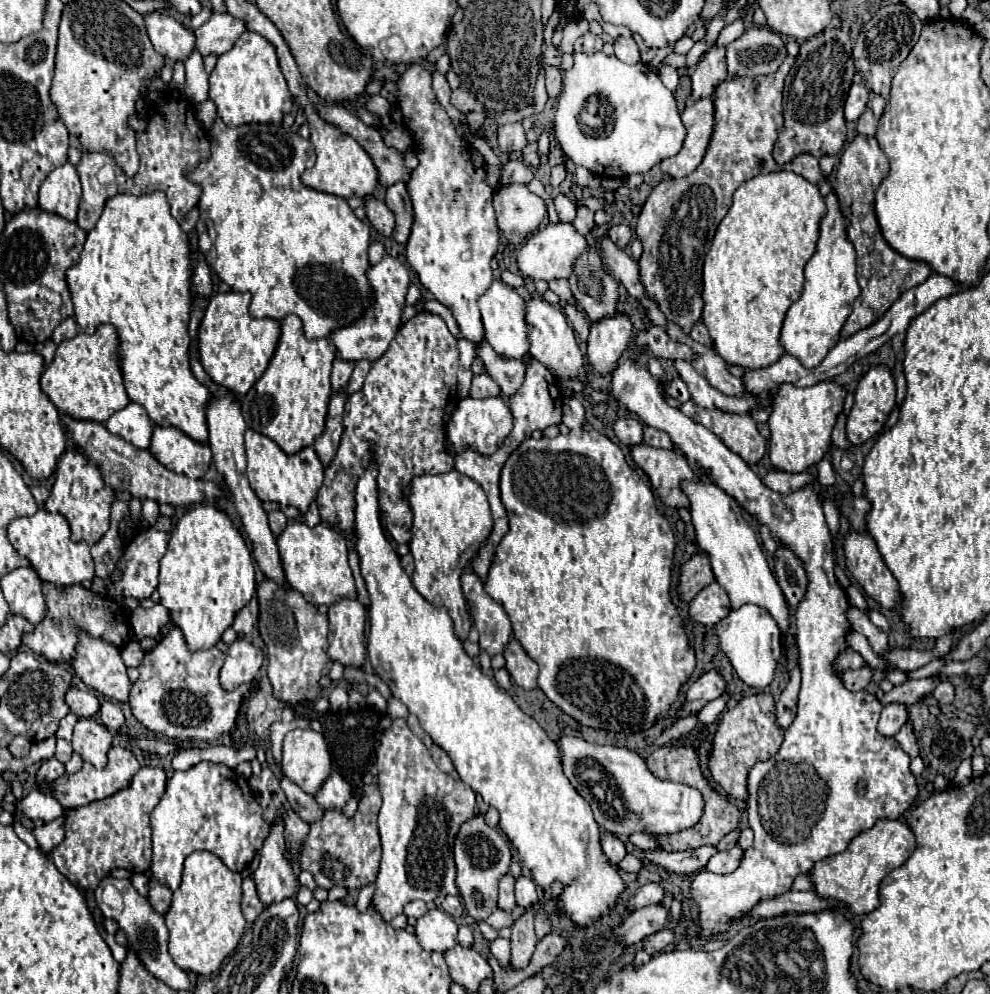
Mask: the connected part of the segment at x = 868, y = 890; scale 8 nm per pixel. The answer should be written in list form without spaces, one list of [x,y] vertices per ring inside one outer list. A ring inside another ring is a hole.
[[[879,820],[875,828],[861,832],[851,840],[849,848],[827,860],[815,862],[809,878],[819,898],[841,902],[851,914],[869,914],[879,906],[879,882],[895,868],[903,866],[915,850],[911,828],[899,820]]]

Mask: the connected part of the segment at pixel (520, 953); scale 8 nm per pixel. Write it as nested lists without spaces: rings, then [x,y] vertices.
[[[531,904],[525,910],[525,914],[511,926],[511,964],[515,970],[521,970],[529,964],[531,954],[537,946],[533,918],[535,918],[535,904]]]

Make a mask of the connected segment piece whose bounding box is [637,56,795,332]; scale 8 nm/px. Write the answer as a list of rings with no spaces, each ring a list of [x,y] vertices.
[[[787,56],[783,64],[777,68],[777,72],[767,74],[767,76],[733,76],[725,78],[721,84],[715,86],[713,92],[713,104],[715,104],[715,126],[713,126],[713,136],[707,146],[703,162],[697,166],[695,172],[691,172],[685,178],[669,178],[661,180],[653,192],[649,194],[643,212],[637,220],[637,236],[643,242],[643,256],[639,260],[639,272],[641,272],[641,282],[647,290],[649,296],[655,296],[659,306],[663,308],[665,316],[669,320],[675,320],[685,332],[691,330],[691,324],[695,320],[701,320],[701,310],[703,310],[703,300],[701,300],[701,290],[703,290],[703,258],[711,246],[711,240],[715,236],[715,230],[723,216],[731,208],[733,192],[747,180],[755,178],[757,174],[767,174],[781,170],[781,166],[773,160],[771,150],[773,142],[777,140],[777,134],[783,128],[783,80],[791,70],[791,64],[795,58]]]

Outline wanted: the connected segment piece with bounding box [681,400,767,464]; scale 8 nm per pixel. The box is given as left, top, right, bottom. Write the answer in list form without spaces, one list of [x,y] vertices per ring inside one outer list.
[[[693,400],[683,404],[683,414],[691,414],[691,418],[703,424],[707,430],[717,434],[727,448],[739,454],[747,464],[755,464],[763,458],[767,450],[767,440],[759,434],[755,420],[749,412],[735,414],[723,412],[717,408],[701,408]]]

